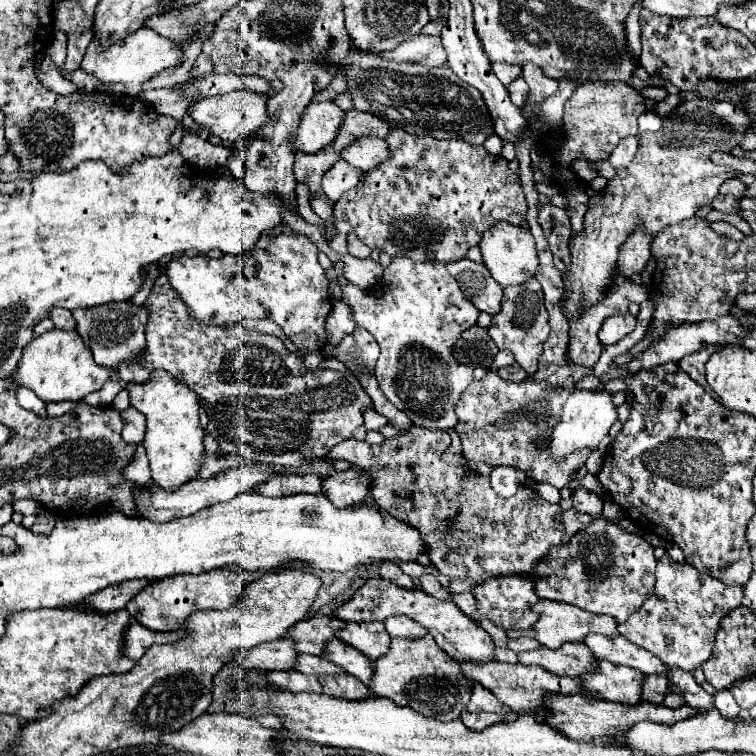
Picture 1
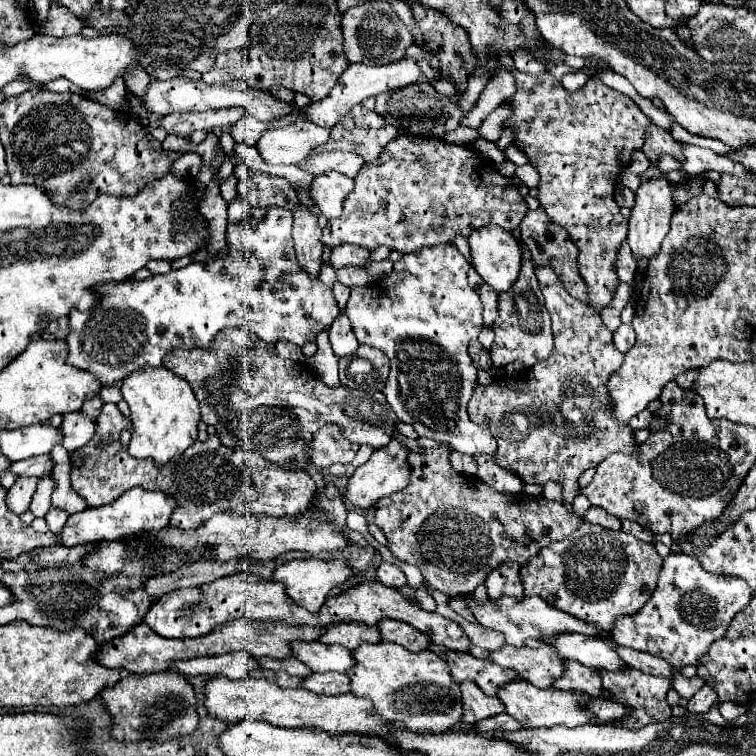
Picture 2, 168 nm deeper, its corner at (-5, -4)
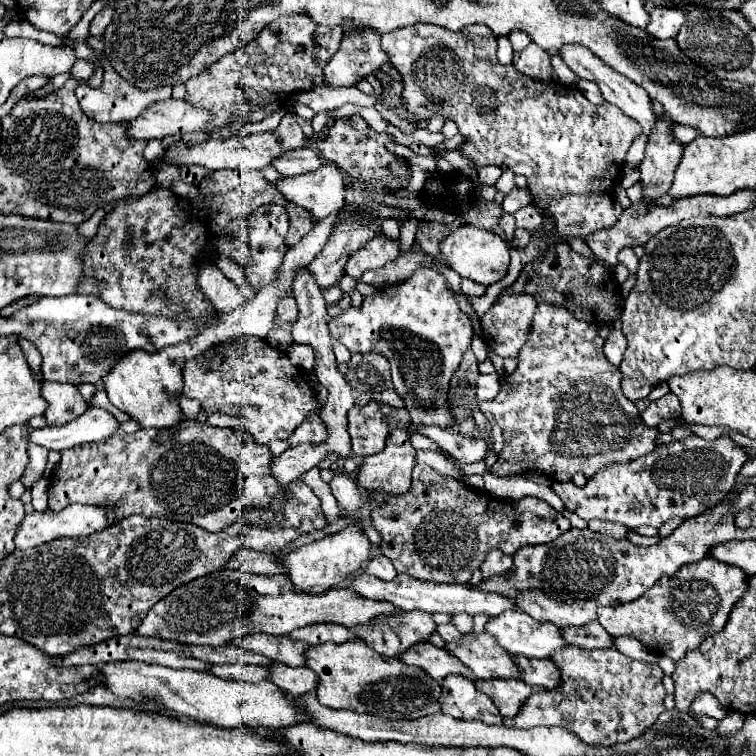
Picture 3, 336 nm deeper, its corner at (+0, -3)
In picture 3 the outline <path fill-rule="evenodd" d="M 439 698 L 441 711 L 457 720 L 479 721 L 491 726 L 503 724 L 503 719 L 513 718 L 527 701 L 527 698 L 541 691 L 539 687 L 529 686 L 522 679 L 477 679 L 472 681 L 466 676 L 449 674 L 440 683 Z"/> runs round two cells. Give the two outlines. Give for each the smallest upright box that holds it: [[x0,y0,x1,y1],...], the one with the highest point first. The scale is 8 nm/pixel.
[[440,674,503,726],[474,678,541,719]]

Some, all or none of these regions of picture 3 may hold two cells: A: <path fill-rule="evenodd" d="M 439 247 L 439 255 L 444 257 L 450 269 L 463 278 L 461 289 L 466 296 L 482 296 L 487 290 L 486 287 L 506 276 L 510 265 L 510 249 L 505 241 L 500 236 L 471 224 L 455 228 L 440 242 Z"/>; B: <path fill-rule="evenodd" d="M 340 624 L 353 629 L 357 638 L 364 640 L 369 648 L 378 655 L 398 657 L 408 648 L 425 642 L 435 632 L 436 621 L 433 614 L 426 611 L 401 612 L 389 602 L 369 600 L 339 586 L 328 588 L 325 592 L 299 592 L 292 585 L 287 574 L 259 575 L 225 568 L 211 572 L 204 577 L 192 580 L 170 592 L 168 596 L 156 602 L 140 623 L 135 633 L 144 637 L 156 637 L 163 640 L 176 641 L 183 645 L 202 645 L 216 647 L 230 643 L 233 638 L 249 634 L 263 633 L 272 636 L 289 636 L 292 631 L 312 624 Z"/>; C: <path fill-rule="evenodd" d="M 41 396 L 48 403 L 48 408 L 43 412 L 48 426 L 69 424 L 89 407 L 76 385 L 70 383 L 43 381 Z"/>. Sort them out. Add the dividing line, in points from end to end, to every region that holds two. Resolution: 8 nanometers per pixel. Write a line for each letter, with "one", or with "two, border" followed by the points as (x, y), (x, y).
A: two, border (463, 279), (468, 277), (485, 287)
B: two, border (400, 611), (380, 613), (365, 623), (355, 624), (353, 628)
C: one

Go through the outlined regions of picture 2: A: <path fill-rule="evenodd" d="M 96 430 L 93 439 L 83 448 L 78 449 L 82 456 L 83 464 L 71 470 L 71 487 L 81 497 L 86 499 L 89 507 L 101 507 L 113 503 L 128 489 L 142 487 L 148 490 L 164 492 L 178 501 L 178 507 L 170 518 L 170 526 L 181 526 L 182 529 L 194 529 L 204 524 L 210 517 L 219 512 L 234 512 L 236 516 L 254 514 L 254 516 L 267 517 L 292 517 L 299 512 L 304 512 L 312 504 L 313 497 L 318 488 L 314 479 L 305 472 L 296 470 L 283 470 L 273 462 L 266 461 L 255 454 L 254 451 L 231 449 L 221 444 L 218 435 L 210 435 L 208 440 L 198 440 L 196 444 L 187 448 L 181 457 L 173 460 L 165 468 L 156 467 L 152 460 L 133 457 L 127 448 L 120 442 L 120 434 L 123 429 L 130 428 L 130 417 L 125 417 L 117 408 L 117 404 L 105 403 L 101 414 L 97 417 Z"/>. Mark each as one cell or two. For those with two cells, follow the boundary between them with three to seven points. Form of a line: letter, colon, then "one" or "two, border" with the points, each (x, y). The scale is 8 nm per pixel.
A: one

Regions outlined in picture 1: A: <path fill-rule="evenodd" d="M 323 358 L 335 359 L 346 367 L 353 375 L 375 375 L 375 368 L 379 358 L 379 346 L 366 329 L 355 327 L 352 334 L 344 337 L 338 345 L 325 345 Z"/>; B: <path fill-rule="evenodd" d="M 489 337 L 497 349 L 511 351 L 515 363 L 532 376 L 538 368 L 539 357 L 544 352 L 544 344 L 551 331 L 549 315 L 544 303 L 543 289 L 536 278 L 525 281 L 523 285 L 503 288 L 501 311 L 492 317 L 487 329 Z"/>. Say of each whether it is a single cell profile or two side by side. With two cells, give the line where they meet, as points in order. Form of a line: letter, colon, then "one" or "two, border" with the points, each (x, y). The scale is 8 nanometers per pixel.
A: one
B: one

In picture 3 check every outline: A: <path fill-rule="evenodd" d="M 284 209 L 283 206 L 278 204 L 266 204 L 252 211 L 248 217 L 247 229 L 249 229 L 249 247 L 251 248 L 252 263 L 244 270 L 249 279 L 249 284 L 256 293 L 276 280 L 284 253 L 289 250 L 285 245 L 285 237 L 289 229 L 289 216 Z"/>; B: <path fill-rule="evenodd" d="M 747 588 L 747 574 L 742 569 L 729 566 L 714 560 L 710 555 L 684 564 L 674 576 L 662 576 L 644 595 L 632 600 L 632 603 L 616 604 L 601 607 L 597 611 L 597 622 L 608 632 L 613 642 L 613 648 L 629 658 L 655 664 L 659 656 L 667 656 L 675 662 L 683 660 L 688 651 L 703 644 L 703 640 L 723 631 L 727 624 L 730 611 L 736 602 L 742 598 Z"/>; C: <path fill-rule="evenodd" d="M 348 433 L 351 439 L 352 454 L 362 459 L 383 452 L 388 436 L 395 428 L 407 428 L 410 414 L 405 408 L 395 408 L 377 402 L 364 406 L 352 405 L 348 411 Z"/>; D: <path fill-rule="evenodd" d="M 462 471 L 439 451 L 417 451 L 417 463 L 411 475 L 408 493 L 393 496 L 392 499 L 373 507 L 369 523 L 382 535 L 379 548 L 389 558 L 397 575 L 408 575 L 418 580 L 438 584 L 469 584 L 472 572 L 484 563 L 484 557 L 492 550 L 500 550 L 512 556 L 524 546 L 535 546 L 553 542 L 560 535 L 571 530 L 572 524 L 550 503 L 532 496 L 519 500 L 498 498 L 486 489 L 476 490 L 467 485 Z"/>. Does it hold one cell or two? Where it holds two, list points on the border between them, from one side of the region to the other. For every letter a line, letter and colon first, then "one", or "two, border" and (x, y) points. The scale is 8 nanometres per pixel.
A: one
B: two, border (611, 637), (624, 634), (633, 635), (648, 649), (655, 651), (659, 655)
C: one
D: two, border (417, 463), (426, 463), (441, 475), (453, 477), (466, 483)

